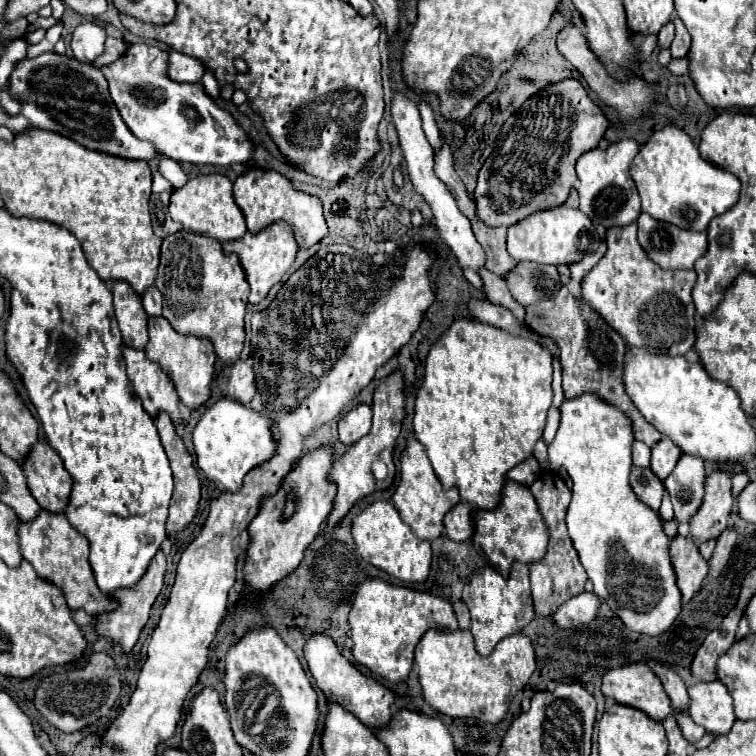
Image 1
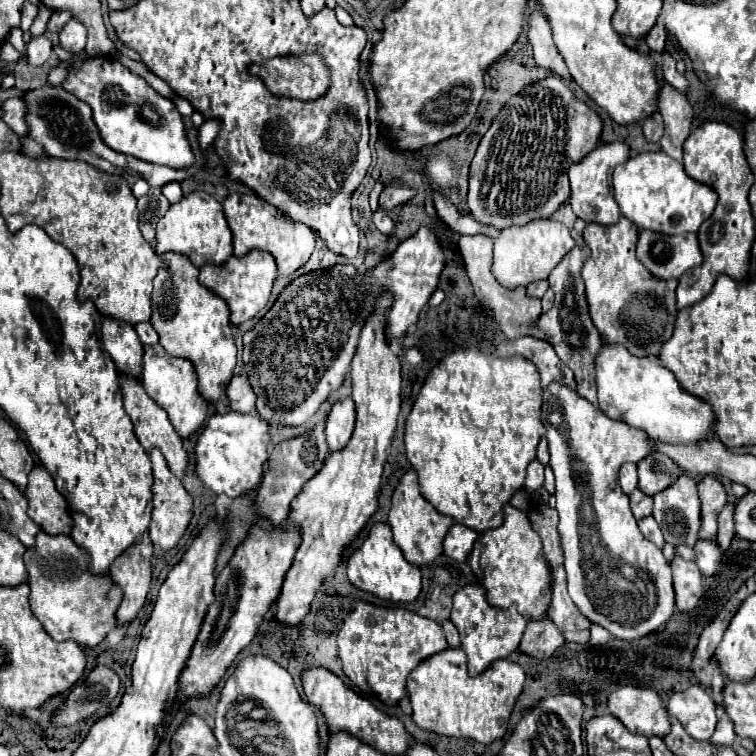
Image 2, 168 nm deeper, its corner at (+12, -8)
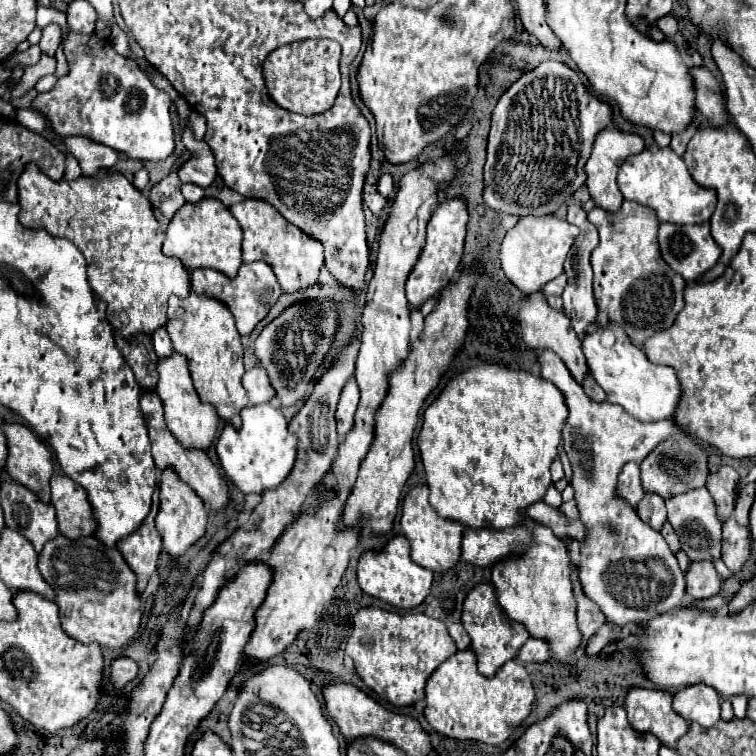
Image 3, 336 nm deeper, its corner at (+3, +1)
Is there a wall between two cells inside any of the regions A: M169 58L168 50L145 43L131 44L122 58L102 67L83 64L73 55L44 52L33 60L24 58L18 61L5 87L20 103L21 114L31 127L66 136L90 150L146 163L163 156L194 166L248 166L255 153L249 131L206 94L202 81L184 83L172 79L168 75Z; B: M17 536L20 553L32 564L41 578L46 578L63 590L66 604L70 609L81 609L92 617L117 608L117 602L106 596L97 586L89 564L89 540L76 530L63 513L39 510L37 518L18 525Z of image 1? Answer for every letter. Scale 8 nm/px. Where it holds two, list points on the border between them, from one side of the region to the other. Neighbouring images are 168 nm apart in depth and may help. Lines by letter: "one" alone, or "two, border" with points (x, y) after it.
A: two, border (101, 67), (109, 96), (124, 124), (139, 139), (149, 141), (161, 155)
B: one

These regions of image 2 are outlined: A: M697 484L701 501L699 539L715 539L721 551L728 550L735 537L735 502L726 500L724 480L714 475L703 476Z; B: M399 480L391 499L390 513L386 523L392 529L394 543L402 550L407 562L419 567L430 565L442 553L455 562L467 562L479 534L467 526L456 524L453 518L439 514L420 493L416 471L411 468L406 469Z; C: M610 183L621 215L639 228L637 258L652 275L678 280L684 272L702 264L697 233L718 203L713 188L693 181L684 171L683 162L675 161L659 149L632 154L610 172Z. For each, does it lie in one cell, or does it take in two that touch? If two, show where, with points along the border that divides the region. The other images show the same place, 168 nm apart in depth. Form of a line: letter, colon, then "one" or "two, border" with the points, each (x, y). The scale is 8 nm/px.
A: two, border (726, 504), (717, 515), (715, 538)
B: two, border (455, 523), (445, 535), (442, 543), (443, 552)
C: two, border (639, 229), (652, 229), (668, 234), (678, 234), (687, 231), (696, 233)

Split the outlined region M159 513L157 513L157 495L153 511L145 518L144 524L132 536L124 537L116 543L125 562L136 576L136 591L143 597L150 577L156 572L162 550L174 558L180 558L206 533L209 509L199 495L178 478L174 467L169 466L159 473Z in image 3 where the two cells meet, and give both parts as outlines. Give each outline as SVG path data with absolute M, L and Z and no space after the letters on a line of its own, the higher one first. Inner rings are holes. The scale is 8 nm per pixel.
M172 466L161 470L158 486L160 503L155 525L162 537L162 550L174 558L180 558L206 533L209 509L195 490L180 481Z
M157 495L153 511L145 518L144 524L132 536L124 537L116 543L116 548L122 554L125 562L136 576L136 591L143 597L145 587L150 577L156 572L158 559L162 552L162 537L157 531L155 517L157 516Z

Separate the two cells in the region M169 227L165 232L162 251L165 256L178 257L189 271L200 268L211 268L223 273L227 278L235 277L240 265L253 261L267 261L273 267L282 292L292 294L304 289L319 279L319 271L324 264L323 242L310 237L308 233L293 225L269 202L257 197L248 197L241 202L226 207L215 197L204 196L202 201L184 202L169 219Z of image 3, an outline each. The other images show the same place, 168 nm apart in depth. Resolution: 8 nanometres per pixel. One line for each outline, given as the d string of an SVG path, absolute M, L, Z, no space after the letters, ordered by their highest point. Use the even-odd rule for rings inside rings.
M204 196L202 201L184 202L169 219L162 251L165 256L178 257L189 271L211 268L227 278L235 277L242 259L243 232L228 207L215 197Z
M248 197L228 207L237 219L243 232L242 259L244 263L267 261L273 267L282 292L292 294L304 289L319 279L319 271L324 264L323 242L310 237L308 233L293 225L269 202L257 197Z

